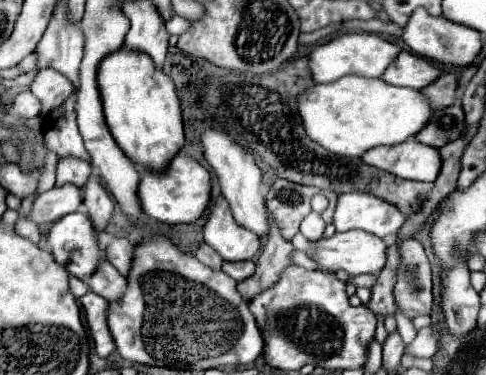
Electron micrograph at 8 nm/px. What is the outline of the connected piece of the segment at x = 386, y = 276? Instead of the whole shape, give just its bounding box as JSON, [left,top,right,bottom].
[366,244,400,318]

